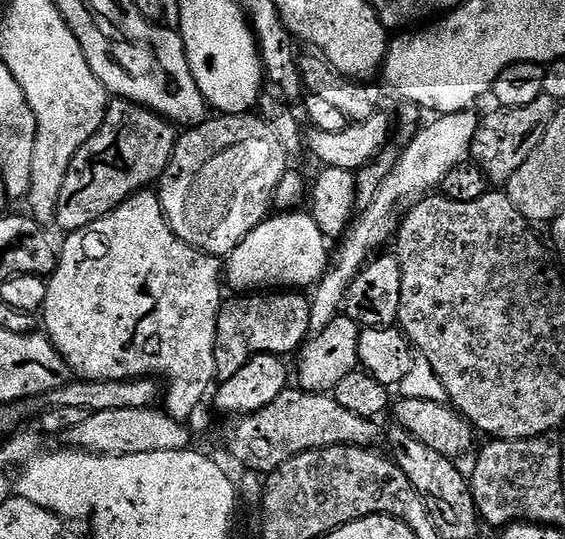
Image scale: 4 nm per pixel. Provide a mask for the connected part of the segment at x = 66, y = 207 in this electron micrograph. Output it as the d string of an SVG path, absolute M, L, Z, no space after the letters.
M113 100L108 106L108 113L104 116L102 127L98 127L96 134L81 147L78 155L74 155L70 163L70 171L66 171L66 179L58 195L55 228L64 229L65 234L78 231L102 219L102 215L114 211L114 207L118 207L133 193L147 190L151 186L148 185L151 181L152 184L159 182L170 163L177 140L178 129L172 122L156 113L151 113L148 109L143 109L133 101Z

